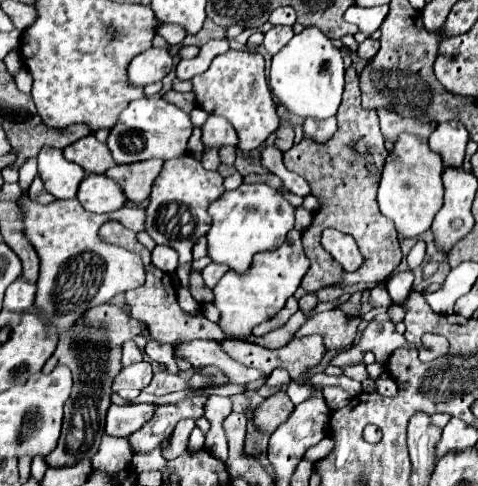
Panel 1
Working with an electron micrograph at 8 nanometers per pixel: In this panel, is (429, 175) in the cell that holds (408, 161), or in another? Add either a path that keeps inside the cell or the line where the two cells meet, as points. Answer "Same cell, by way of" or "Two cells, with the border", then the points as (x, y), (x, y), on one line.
Same cell, by way of (419, 164)

